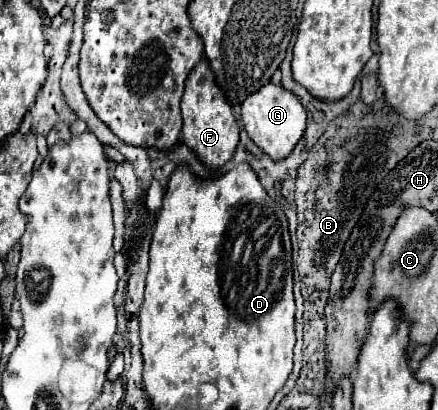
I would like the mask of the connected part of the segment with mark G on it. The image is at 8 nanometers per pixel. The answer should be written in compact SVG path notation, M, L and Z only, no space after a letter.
M272 82L264 84L256 96L248 96L242 104L242 124L248 132L250 140L272 160L284 160L294 146L300 142L306 130L306 110L300 104L300 98L282 86L274 86Z

